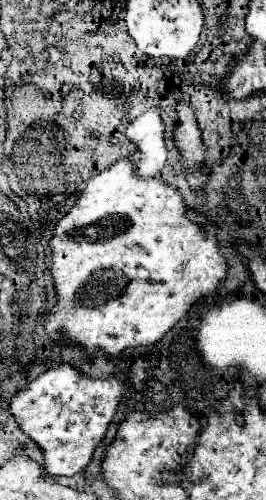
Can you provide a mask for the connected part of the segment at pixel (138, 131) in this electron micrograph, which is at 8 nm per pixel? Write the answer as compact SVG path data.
M152 108L146 114L138 116L134 122L128 124L124 132L126 140L134 142L140 150L140 160L136 164L136 174L140 178L158 176L166 164L166 138L164 138L164 124L158 112Z

